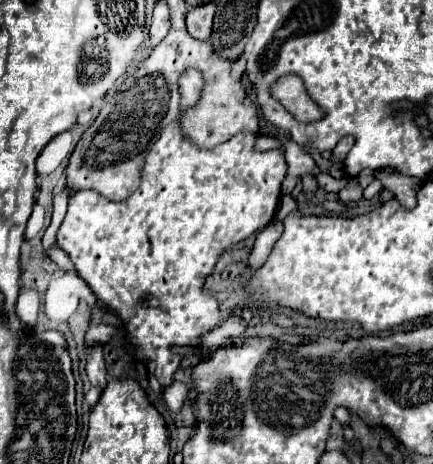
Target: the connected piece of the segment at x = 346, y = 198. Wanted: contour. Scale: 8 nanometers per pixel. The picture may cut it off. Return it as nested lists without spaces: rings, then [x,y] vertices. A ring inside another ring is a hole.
[[[348,178],[348,184],[338,192],[338,198],[342,202],[356,202],[362,198],[362,188],[356,178]]]

